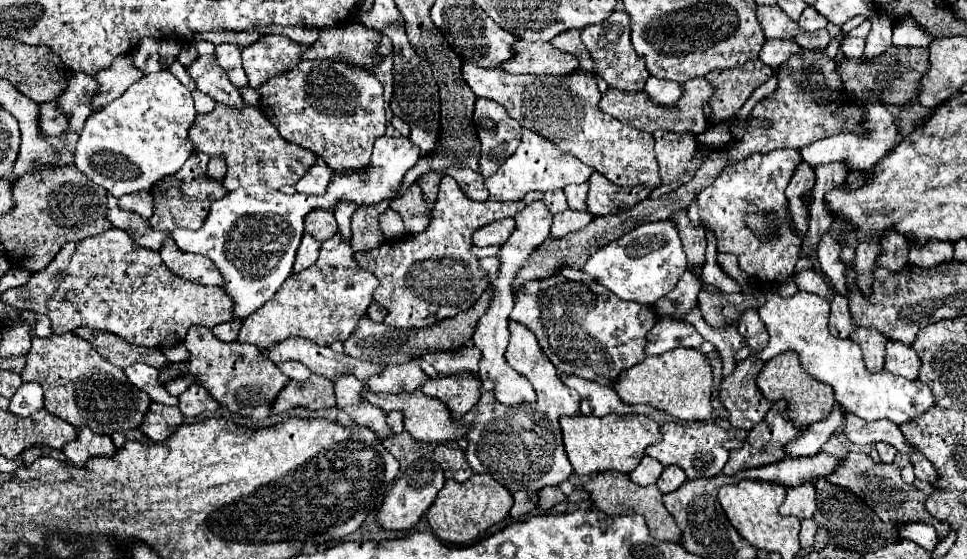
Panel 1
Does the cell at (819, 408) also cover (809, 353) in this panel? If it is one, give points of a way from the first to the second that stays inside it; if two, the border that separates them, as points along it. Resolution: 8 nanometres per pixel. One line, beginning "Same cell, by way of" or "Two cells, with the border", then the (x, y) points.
Two cells, with the border (765, 362), (777, 357), (780, 353), (795, 351), (798, 354), (802, 367), (812, 377), (826, 385), (830, 385), (834, 390), (834, 399), (837, 404)

